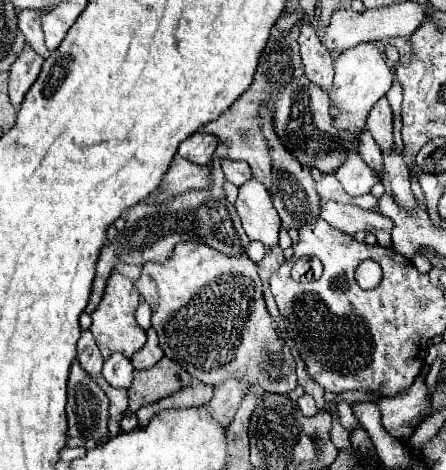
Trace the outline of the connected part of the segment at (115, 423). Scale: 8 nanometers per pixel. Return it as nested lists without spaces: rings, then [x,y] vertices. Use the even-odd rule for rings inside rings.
[[[95,377],[95,381],[101,385],[101,389],[105,389],[107,397],[109,397],[109,401],[111,401],[111,407],[109,407],[109,413],[111,413],[109,437],[115,437],[117,433],[121,433],[119,421],[121,421],[121,417],[123,417],[123,411],[127,409],[127,391],[119,391],[119,389],[109,387],[103,377]]]

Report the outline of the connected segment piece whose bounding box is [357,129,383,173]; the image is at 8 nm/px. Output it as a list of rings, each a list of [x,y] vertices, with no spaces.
[[[367,129],[361,133],[361,139],[359,139],[359,145],[357,145],[357,151],[359,151],[359,155],[363,157],[363,161],[365,161],[367,165],[371,165],[373,169],[377,169],[379,173],[383,171],[381,149],[379,149],[379,145],[375,143],[373,135],[371,135]]]

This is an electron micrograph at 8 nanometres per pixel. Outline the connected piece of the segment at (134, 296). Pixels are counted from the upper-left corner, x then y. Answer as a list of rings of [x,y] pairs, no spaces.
[[[113,271],[109,281],[107,281],[107,287],[105,287],[105,295],[101,299],[101,303],[97,305],[97,309],[91,313],[91,327],[89,331],[93,333],[95,341],[97,341],[97,347],[101,349],[101,355],[103,359],[109,359],[115,351],[123,353],[125,357],[131,359],[131,355],[135,351],[139,351],[145,341],[147,341],[147,335],[145,331],[137,325],[135,321],[135,309],[137,309],[137,303],[139,303],[139,293],[137,293],[137,287],[133,281],[129,281],[127,277],[123,277],[121,273]]]

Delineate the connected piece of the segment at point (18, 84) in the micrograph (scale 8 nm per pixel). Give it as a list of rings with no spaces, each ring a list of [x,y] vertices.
[[[25,45],[23,53],[9,69],[9,99],[15,109],[19,109],[25,93],[35,83],[43,65],[43,57],[39,57],[29,45]]]

